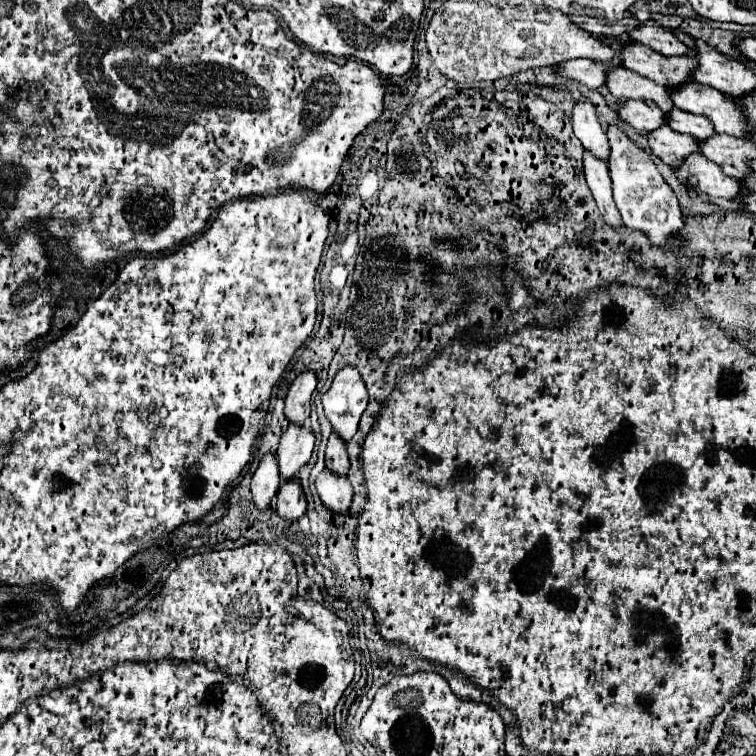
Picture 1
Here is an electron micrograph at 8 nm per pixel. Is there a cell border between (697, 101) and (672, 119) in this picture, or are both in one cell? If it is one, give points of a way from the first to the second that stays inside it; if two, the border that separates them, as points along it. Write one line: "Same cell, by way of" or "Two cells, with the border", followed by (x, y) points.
Two cells, with the border (674, 107), (680, 108), (685, 112), (691, 112), (691, 114), (706, 116), (711, 121), (711, 124), (713, 125), (714, 131), (716, 133)

